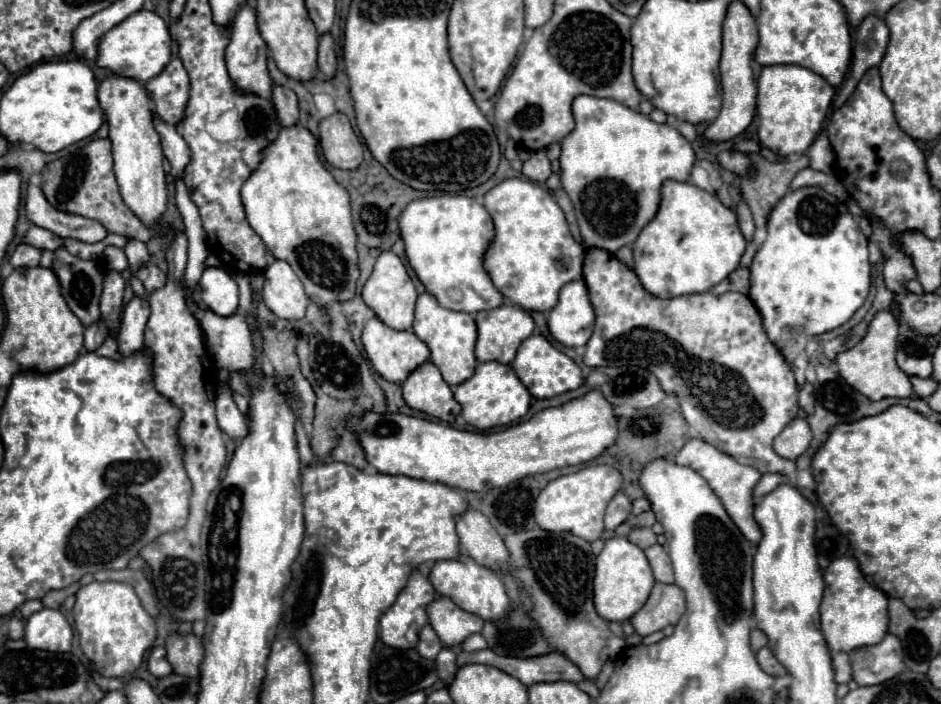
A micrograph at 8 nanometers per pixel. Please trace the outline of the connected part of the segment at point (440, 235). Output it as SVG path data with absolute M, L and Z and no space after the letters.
M444 194L414 200L400 216L400 234L412 270L440 306L472 314L504 304L504 296L484 270L484 254L494 240L494 222L476 198Z

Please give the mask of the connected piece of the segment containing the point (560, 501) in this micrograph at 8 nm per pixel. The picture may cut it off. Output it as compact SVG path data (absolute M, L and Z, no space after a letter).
M586 466L574 474L566 474L548 482L548 486L534 501L532 516L542 530L570 532L586 542L594 542L604 532L604 510L620 490L620 484L622 476L612 466Z

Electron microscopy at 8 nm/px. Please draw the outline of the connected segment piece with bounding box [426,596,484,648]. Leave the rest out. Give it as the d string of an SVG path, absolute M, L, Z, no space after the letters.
M438 598L428 606L428 618L440 642L448 648L460 646L468 636L482 632L482 618L466 614L450 598Z

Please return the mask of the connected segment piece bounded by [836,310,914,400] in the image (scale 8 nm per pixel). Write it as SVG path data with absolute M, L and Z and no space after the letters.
M884 310L874 316L874 320L868 326L868 334L850 350L842 352L836 362L840 368L840 376L860 394L864 394L870 400L882 400L886 396L896 396L896 398L908 398L914 394L910 376L904 374L896 366L896 338L898 338L898 328L900 322L894 318L892 312Z

